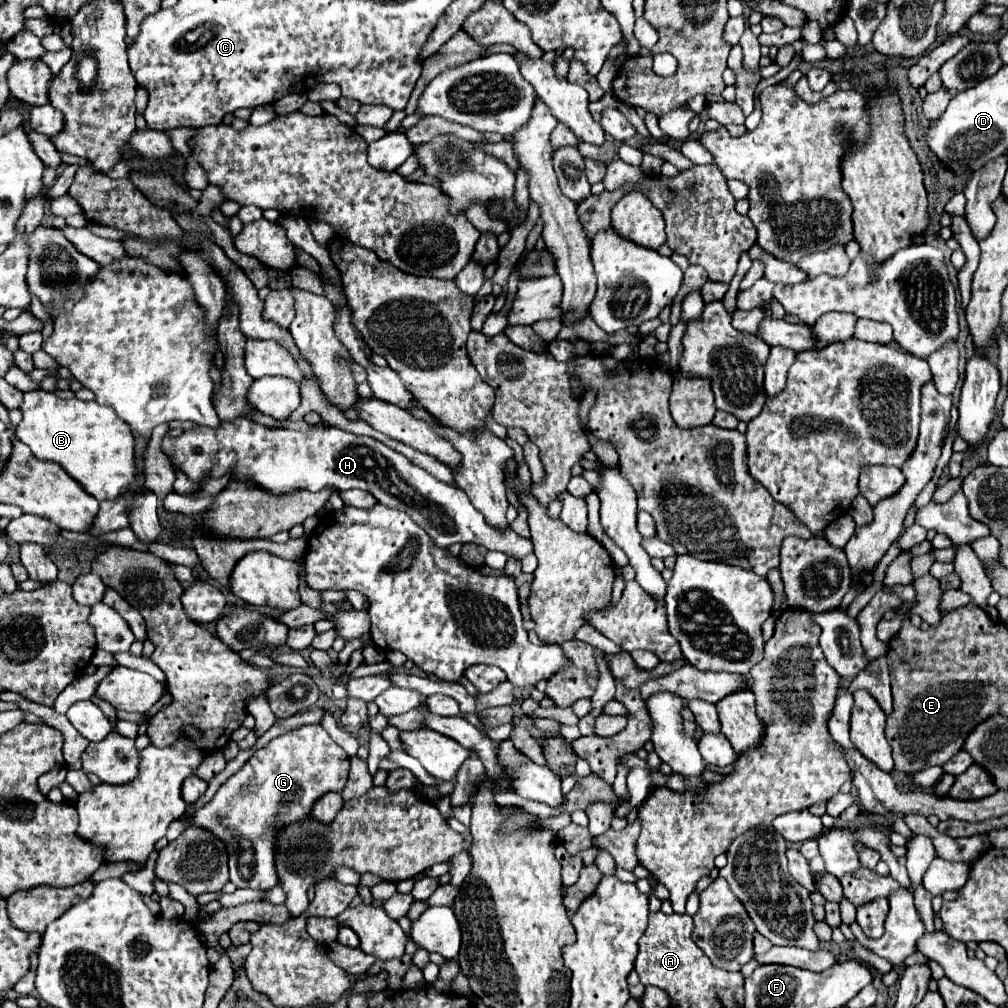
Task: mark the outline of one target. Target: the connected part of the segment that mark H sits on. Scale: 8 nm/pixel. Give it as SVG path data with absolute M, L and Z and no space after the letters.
M238 417L234 421L222 421L218 429L196 425L176 439L166 435L160 447L162 453L166 453L176 465L176 469L188 475L192 481L200 481L202 477L222 477L226 471L230 471L238 481L248 479L274 495L320 489L364 489L372 493L378 503L408 513L432 537L436 547L476 543L516 559L532 553L532 543L516 535L512 529L502 531L490 527L462 489L438 481L428 471L414 465L404 455L382 445L380 441L372 437L358 437L338 427L310 429L308 433L302 433L290 429L268 429Z

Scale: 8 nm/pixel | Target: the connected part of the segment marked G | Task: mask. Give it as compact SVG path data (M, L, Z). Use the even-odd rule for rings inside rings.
M302 725L298 729L292 729L280 737L274 737L266 747L258 749L246 763L244 767L232 775L208 801L204 807L196 809L188 819L176 819L166 837L168 841L174 841L186 827L196 825L202 827L214 835L226 845L228 851L228 865L230 865L230 881L238 889L272 889L276 887L278 873L274 865L274 855L276 855L276 837L278 829L284 829L286 825L306 821L306 817L312 811L314 801L318 801L322 795L336 791L340 793L348 781L348 755L346 751L332 741L332 737L326 733L322 725Z

